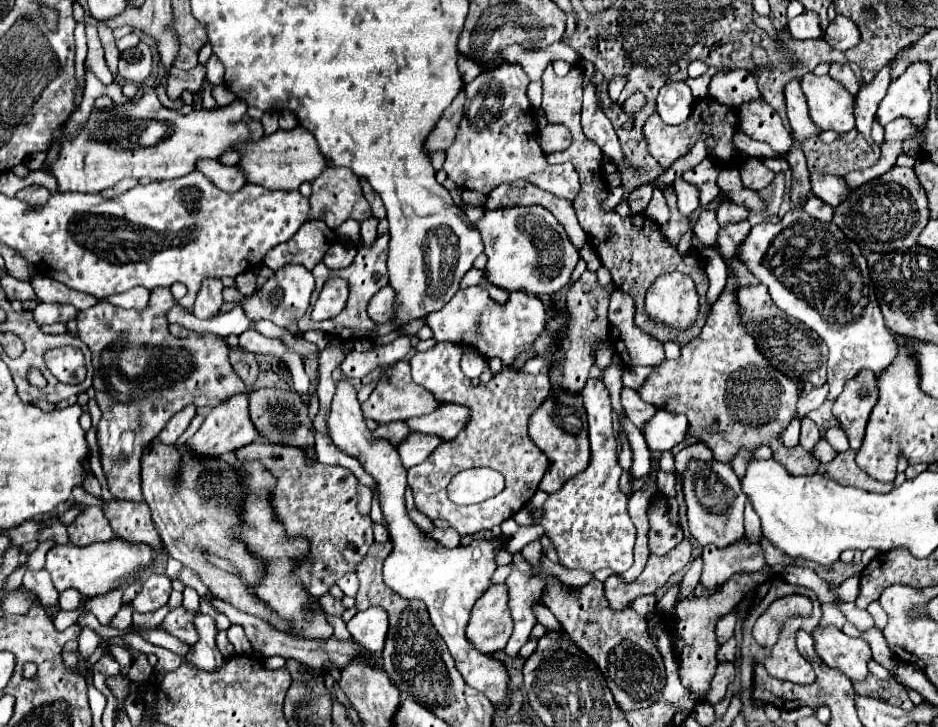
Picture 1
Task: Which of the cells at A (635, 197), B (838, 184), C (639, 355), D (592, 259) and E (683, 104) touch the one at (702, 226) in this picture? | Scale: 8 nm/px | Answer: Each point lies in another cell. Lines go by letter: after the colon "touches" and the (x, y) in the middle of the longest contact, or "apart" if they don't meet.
A: apart
B: apart
C: apart
D: apart
E: apart

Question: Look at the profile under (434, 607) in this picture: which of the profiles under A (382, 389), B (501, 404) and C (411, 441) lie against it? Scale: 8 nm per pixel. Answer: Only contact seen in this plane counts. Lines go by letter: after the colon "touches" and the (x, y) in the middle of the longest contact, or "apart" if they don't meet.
A: touches (361, 414)
B: touches (406, 477)
C: touches (400, 457)

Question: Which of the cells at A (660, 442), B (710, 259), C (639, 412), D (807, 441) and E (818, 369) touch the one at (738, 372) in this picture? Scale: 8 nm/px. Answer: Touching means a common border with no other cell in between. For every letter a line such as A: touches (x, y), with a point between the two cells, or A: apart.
A: touches (679, 413)
B: touches (721, 291)
C: touches (646, 402)
D: touches (804, 448)
E: touches (756, 345)

